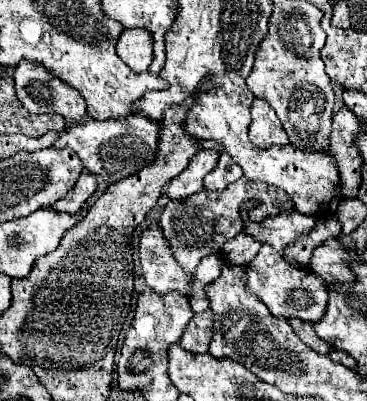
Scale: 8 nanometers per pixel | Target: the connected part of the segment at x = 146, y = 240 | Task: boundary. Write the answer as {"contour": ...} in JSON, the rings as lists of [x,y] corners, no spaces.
{"contour":[[[153,222],[141,232],[139,260],[143,278],[149,288],[159,292],[177,290],[183,296],[191,296],[193,274],[187,274],[175,260],[169,240],[165,238],[159,222]]]}

